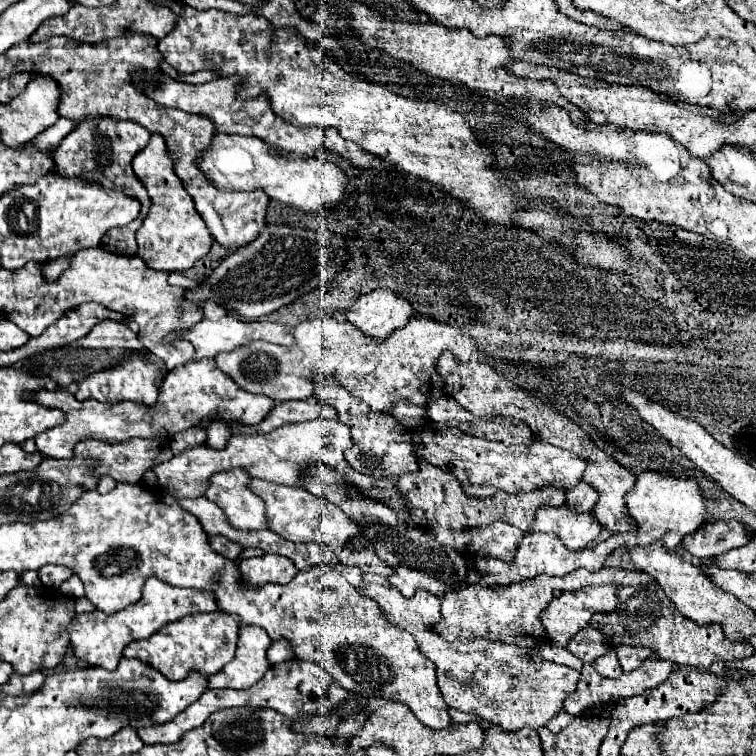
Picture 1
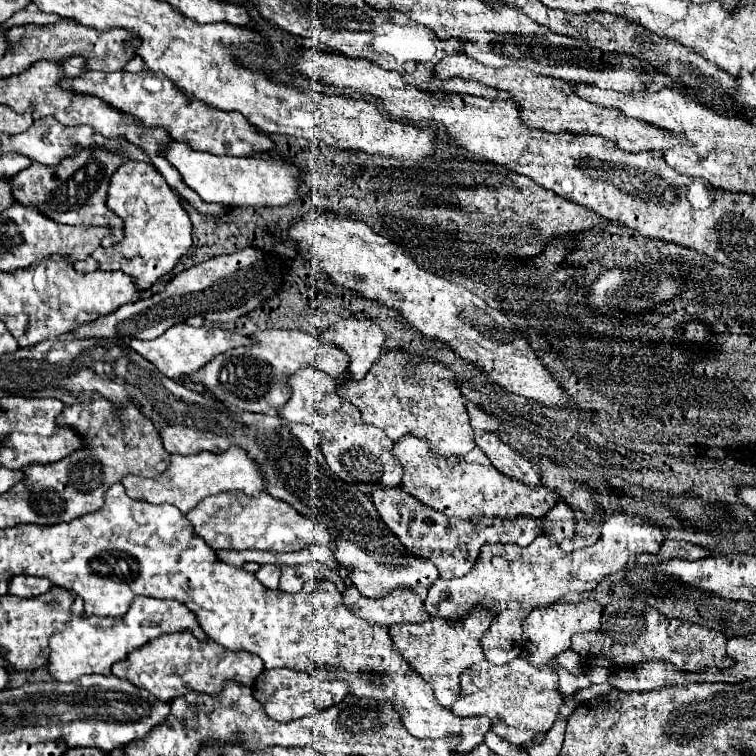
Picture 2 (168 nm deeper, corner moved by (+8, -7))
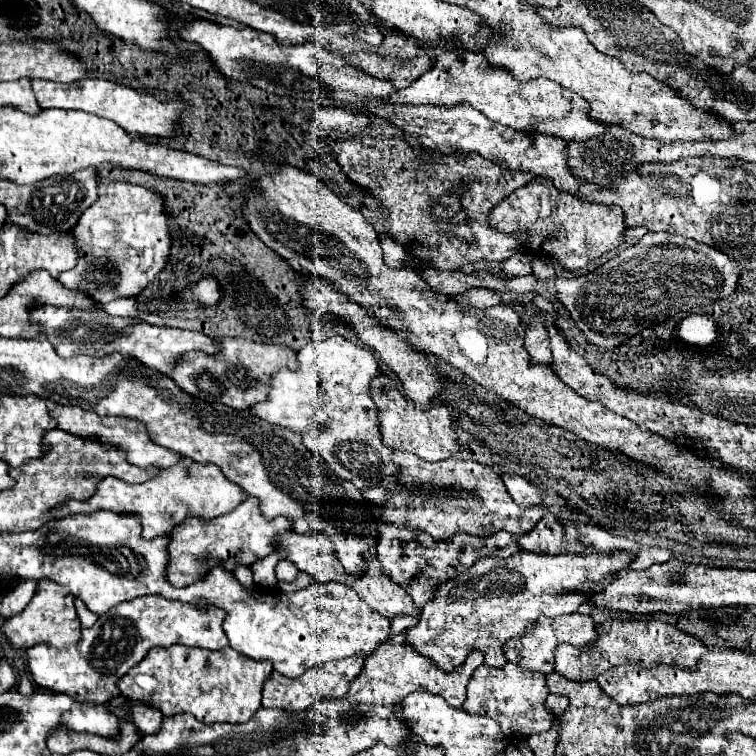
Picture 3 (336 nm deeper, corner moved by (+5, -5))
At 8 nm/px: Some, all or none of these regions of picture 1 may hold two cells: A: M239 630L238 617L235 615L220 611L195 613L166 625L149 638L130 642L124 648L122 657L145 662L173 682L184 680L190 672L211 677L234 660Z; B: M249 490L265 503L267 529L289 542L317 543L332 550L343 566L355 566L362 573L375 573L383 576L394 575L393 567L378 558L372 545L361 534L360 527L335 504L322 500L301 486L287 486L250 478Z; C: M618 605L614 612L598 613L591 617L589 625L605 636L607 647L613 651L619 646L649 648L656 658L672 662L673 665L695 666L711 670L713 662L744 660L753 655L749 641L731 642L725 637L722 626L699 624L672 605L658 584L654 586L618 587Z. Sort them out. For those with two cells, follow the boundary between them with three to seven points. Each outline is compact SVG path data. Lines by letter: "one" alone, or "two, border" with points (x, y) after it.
A: one
B: one
C: one

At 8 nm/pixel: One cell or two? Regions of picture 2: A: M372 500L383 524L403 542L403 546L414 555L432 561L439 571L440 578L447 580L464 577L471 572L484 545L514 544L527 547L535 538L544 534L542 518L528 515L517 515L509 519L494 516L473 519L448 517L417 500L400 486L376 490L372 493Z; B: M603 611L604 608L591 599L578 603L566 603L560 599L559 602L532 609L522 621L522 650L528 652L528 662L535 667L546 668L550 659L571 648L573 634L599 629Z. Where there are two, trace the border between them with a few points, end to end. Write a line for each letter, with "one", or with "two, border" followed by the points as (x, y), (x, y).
A: one
B: one

